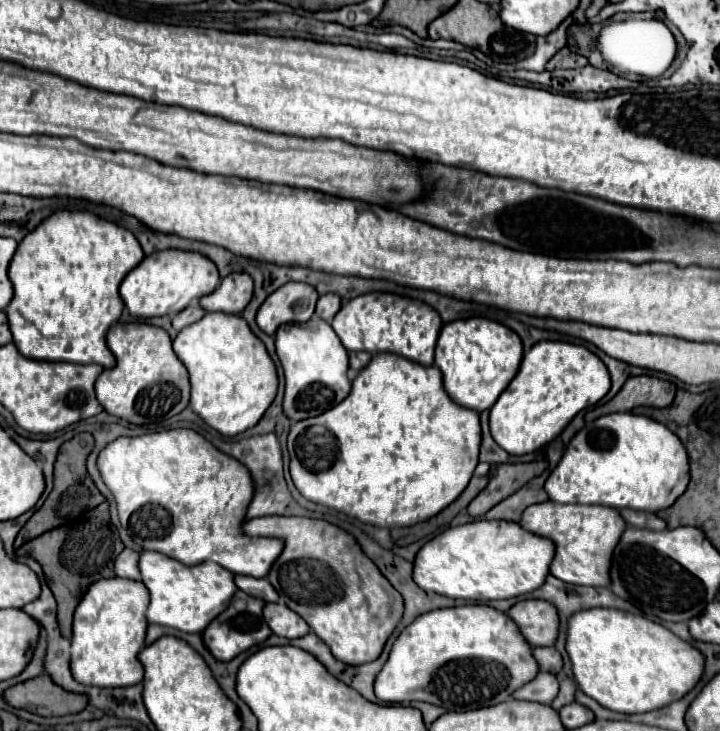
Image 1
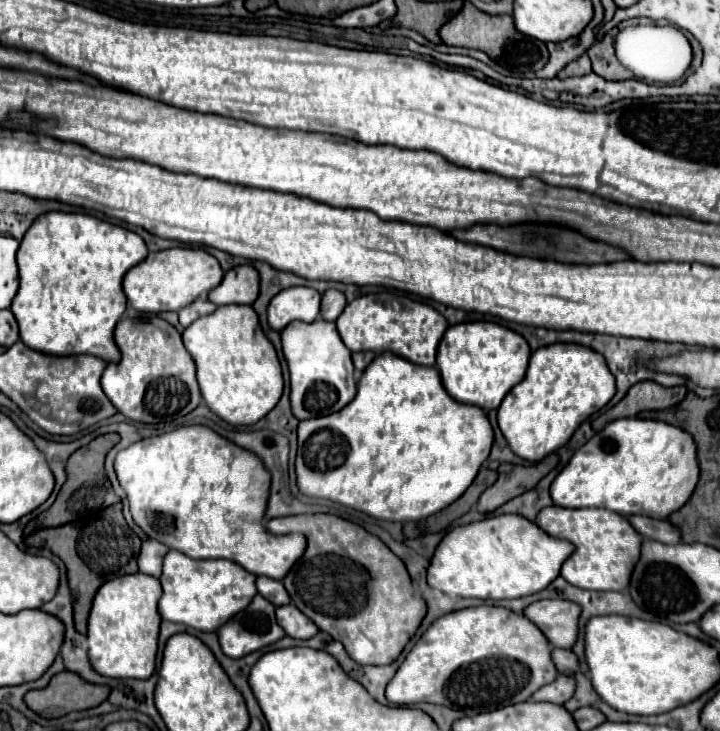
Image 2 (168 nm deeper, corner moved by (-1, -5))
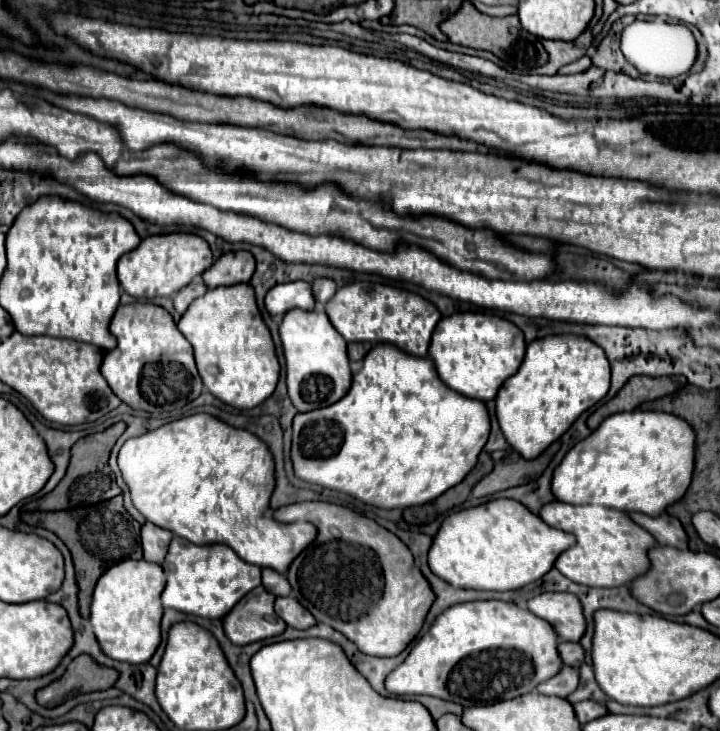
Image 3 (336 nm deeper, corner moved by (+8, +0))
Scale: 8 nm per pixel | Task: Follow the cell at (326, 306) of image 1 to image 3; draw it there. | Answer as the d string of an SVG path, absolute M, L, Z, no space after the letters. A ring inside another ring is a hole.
M318 277L314 283L312 283L312 289L314 289L314 297L320 305L328 303L336 291L336 283L328 277Z

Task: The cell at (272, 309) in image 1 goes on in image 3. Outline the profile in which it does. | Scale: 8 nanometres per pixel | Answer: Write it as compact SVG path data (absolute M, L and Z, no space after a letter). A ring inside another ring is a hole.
M292 281L286 285L276 285L274 289L270 289L270 293L266 295L264 301L266 301L266 309L270 311L272 317L280 317L294 307L312 311L316 305L312 287L306 281Z

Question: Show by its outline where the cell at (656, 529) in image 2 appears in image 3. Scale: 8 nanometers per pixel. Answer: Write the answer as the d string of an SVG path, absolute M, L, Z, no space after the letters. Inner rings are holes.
M630 513L630 517L640 527L650 531L660 545L670 545L674 549L688 549L688 535L676 517L668 513L662 513L658 517L650 517L644 513Z

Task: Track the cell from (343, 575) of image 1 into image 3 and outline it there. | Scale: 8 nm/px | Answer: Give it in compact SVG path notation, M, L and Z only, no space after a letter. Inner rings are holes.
M294 503L274 511L274 517L282 523L302 519L318 527L316 541L292 561L288 571L292 595L310 609L316 621L344 633L366 655L402 653L422 629L436 599L428 579L414 565L410 549L374 519L336 503Z

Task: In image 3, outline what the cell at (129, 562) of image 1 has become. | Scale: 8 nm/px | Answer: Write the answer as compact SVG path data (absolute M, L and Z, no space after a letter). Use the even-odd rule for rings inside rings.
M144 523L140 535L142 535L144 559L152 563L162 563L174 535L168 529L158 529L154 523Z

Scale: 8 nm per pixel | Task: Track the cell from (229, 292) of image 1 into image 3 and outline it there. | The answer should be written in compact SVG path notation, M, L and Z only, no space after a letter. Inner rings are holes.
M236 251L236 253L224 253L218 257L206 273L202 273L202 279L208 287L220 287L220 285L236 285L236 283L248 283L254 273L254 255L250 251Z

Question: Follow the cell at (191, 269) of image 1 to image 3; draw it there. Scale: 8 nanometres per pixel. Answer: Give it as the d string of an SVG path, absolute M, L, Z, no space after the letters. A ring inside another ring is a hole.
M166 233L146 237L134 251L118 261L118 279L124 291L132 297L168 297L186 287L198 273L212 265L212 251L208 243L194 233Z

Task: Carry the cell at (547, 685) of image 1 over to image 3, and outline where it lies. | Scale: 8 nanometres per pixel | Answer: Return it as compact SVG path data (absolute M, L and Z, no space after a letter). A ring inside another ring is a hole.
M564 665L560 669L558 675L554 675L552 679L544 681L538 685L538 691L544 695L556 695L556 697L568 697L580 683L580 673L574 667Z

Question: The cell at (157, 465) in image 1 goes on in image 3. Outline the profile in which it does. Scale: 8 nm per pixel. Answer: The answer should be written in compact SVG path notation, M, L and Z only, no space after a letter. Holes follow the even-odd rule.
M196 413L140 437L128 439L120 449L118 465L124 481L130 487L136 509L150 523L198 545L224 543L232 547L246 563L272 567L286 575L290 561L294 561L294 557L298 557L298 553L302 553L302 549L306 549L306 545L310 545L318 533L318 529L314 529L314 525L308 521L280 523L274 521L274 517L266 517L270 497L276 487L274 457L270 457L270 449L266 449L266 443L262 443L260 437L254 437L246 429L236 429L214 415Z

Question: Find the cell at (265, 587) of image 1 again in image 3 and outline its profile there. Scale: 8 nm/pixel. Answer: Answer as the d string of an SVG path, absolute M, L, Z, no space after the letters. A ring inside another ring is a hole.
M264 569L262 571L262 585L274 593L274 595L288 595L292 589L290 589L290 583L286 581L284 575L280 575L278 571L274 569Z

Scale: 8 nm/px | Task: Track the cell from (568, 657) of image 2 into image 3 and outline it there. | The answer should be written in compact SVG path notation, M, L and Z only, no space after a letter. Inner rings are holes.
M568 641L560 643L558 651L560 651L562 661L570 667L580 667L584 663L584 649L580 643L568 643Z

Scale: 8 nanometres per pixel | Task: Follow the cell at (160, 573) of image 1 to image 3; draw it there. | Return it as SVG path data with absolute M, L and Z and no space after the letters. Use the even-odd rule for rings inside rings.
M174 537L162 563L168 583L162 591L162 605L208 619L222 619L246 593L262 583L262 569L242 561L230 547L194 545L182 537Z

